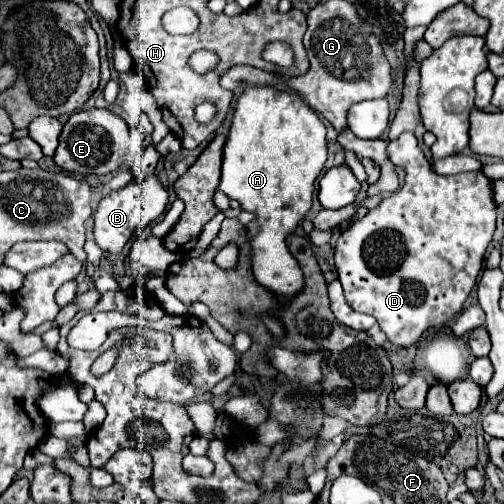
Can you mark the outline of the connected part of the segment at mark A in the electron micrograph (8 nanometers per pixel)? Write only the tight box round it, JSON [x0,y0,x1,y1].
[219,86,327,300]

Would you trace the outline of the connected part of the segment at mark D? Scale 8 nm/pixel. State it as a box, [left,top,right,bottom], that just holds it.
[335,132,497,346]

